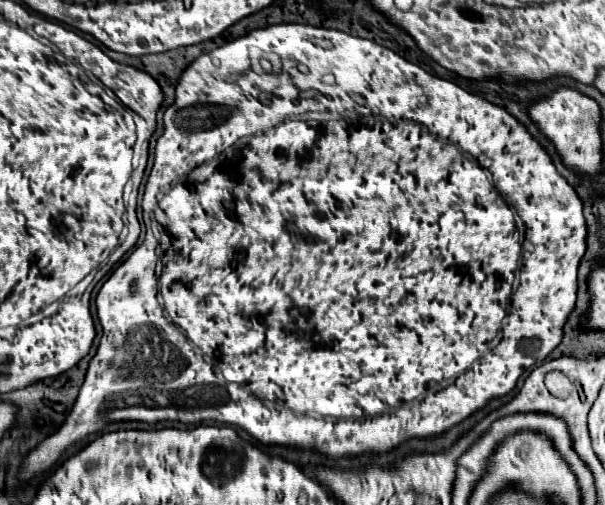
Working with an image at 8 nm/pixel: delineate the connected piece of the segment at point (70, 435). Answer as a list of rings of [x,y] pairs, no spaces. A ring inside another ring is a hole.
[[[298,24],[294,26],[294,32],[296,28],[298,28],[298,34],[282,32],[282,38],[278,38],[278,44],[274,42],[276,38],[272,34],[274,28],[266,28],[268,36],[266,36],[266,30],[256,30],[208,54],[202,54],[182,72],[176,84],[176,100],[164,112],[164,132],[156,140],[154,166],[148,176],[148,186],[144,194],[144,212],[152,212],[156,202],[158,206],[152,213],[143,213],[146,226],[143,243],[110,274],[110,278],[102,284],[96,296],[98,320],[102,324],[100,346],[96,350],[96,356],[88,364],[86,380],[64,424],[52,436],[48,436],[40,446],[36,446],[32,452],[26,454],[20,466],[20,472],[16,476],[22,486],[38,478],[40,474],[56,468],[68,446],[80,442],[88,434],[98,434],[100,430],[104,430],[106,424],[124,422],[124,420],[136,420],[136,422],[146,422],[146,424],[158,424],[162,420],[170,420],[170,422],[182,422],[182,424],[194,424],[194,426],[218,422],[218,424],[238,426],[246,430],[256,442],[264,446],[302,448],[302,450],[312,450],[334,460],[362,456],[368,452],[372,454],[392,452],[394,448],[398,448],[400,444],[412,438],[424,440],[424,438],[440,436],[452,430],[454,426],[458,426],[462,420],[470,418],[472,414],[484,410],[492,400],[510,394],[516,388],[518,378],[528,368],[540,366],[552,354],[552,350],[556,350],[556,346],[562,342],[562,336],[564,336],[562,328],[576,306],[578,266],[586,252],[588,228],[586,228],[586,220],[582,212],[584,204],[578,192],[566,182],[564,176],[558,174],[544,146],[528,132],[528,128],[522,122],[518,122],[504,108],[456,86],[450,80],[444,80],[426,72],[424,68],[404,60],[390,48],[384,48],[372,40],[364,40],[364,38],[330,30],[330,28]],[[266,92],[270,92],[270,108],[278,112],[276,116],[270,116],[266,112]],[[354,112],[374,114],[374,116],[360,114],[354,118],[344,118],[345,116],[353,117]],[[462,150],[466,150],[474,158],[462,156]],[[186,172],[190,172],[186,180],[178,180],[178,184],[170,186],[172,178],[176,176],[182,178],[186,176]],[[490,172],[492,172],[494,182],[490,182]],[[514,210],[526,224],[526,240],[524,240],[524,258],[522,258],[524,266],[520,272],[520,288],[512,294],[514,272],[518,270],[520,248],[522,248],[522,230],[516,224]],[[474,362],[476,362],[476,378],[458,378],[462,372],[470,370]]]

